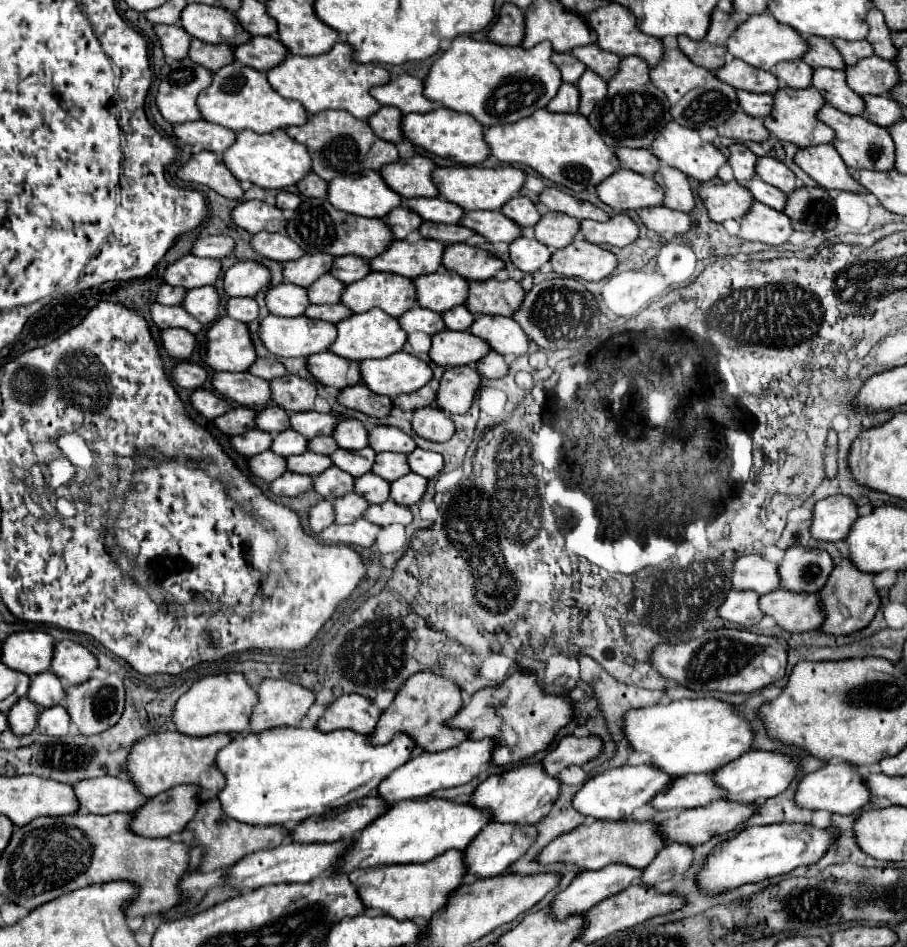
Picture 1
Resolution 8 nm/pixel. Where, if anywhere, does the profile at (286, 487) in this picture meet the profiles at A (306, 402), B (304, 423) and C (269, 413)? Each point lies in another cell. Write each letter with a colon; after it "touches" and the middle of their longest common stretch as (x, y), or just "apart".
A: apart
B: apart
C: apart

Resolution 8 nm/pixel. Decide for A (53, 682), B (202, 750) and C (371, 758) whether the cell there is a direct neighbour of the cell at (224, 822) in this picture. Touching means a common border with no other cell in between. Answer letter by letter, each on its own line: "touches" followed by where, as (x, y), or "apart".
A: apart
B: touches (210, 798)
C: touches (246, 822)

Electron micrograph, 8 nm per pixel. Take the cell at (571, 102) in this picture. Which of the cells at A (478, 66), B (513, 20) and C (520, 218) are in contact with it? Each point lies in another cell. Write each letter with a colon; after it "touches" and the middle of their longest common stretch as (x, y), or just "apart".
A: touches (555, 94)
B: apart
C: apart

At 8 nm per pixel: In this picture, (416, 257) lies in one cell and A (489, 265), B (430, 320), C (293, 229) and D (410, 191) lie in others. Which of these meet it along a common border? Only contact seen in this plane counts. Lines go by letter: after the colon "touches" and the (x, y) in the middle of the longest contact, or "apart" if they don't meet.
A: touches (441, 256)
B: apart
C: touches (379, 253)
D: apart

